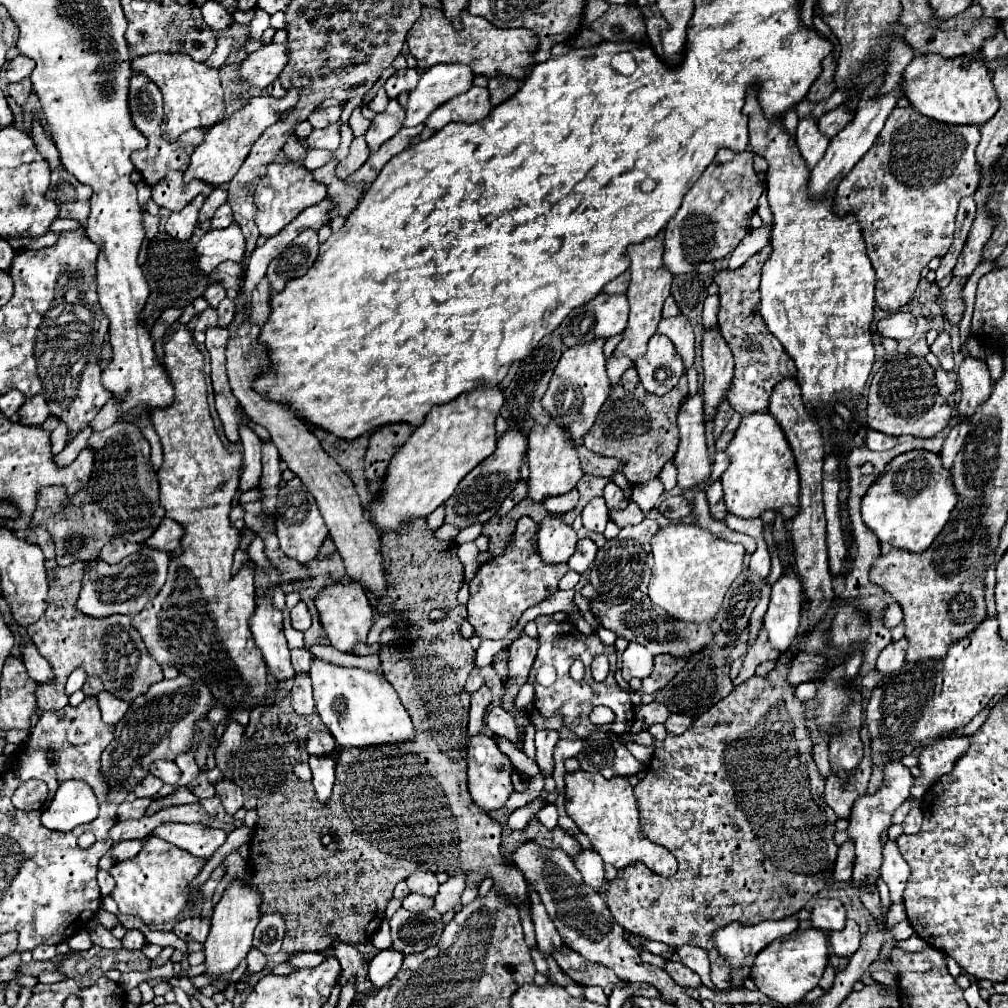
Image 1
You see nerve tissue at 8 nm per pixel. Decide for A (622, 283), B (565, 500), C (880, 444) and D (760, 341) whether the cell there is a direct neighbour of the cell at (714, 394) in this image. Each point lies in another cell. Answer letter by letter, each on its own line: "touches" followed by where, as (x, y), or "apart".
A: apart
B: apart
C: apart
D: touches (732, 356)

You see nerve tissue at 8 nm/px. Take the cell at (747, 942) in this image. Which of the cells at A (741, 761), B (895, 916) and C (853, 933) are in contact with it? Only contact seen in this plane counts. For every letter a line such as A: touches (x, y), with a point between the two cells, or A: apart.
A: touches (746, 924)
B: apart
C: apart

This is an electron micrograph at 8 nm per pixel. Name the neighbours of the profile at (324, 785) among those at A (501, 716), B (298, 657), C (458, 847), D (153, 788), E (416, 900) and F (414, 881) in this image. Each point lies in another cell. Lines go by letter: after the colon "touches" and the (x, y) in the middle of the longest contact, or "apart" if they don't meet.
A: apart
B: apart
C: touches (332, 789)
D: apart
E: apart
F: apart

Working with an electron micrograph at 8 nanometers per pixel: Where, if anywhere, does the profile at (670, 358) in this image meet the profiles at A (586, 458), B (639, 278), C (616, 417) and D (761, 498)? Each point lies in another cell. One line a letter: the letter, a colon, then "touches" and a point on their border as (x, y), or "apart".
A: apart
B: touches (647, 347)
C: touches (645, 388)
D: apart

